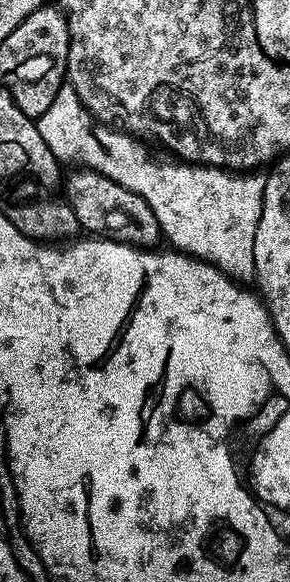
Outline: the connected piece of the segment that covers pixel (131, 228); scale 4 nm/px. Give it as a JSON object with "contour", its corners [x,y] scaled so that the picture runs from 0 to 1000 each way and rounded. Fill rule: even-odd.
{"contour":[[[279,285],[224,297],[228,332],[221,342],[238,351],[248,368],[262,368],[262,381],[286,400],[355,412],[397,412],[417,419],[455,419],[469,426],[531,426],[552,412],[559,397],[538,381],[538,368],[524,368],[524,354],[483,340],[483,333],[455,333],[414,313],[386,313],[341,296]]]}

